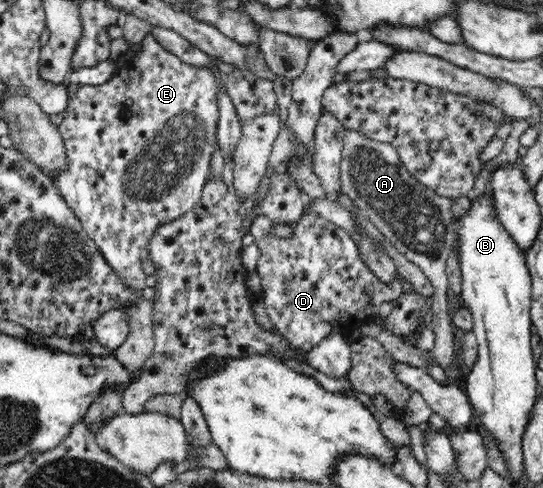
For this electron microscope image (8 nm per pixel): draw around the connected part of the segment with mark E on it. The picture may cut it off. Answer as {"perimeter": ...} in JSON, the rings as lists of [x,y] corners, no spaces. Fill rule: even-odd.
{"perimeter":[[[150,34],[141,41],[139,51],[128,49],[124,53],[125,55],[116,62],[117,66],[113,77],[96,86],[81,86],[80,89],[77,89],[75,97],[70,99],[67,110],[62,113],[63,121],[56,126],[63,138],[64,147],[66,147],[67,165],[66,170],[59,173],[59,177],[52,177],[52,182],[58,189],[60,196],[63,197],[71,211],[76,215],[76,218],[82,223],[87,238],[96,244],[102,256],[119,274],[123,282],[140,292],[145,287],[145,278],[148,276],[143,270],[143,263],[149,259],[149,245],[153,233],[160,225],[175,221],[175,219],[189,213],[191,209],[199,204],[204,185],[209,180],[209,167],[211,167],[209,163],[211,163],[211,157],[213,157],[213,151],[215,151],[216,131],[220,118],[220,112],[218,111],[219,93],[217,90],[219,89],[219,80],[215,78],[215,74],[209,68],[183,63],[174,53],[159,45]]]}

